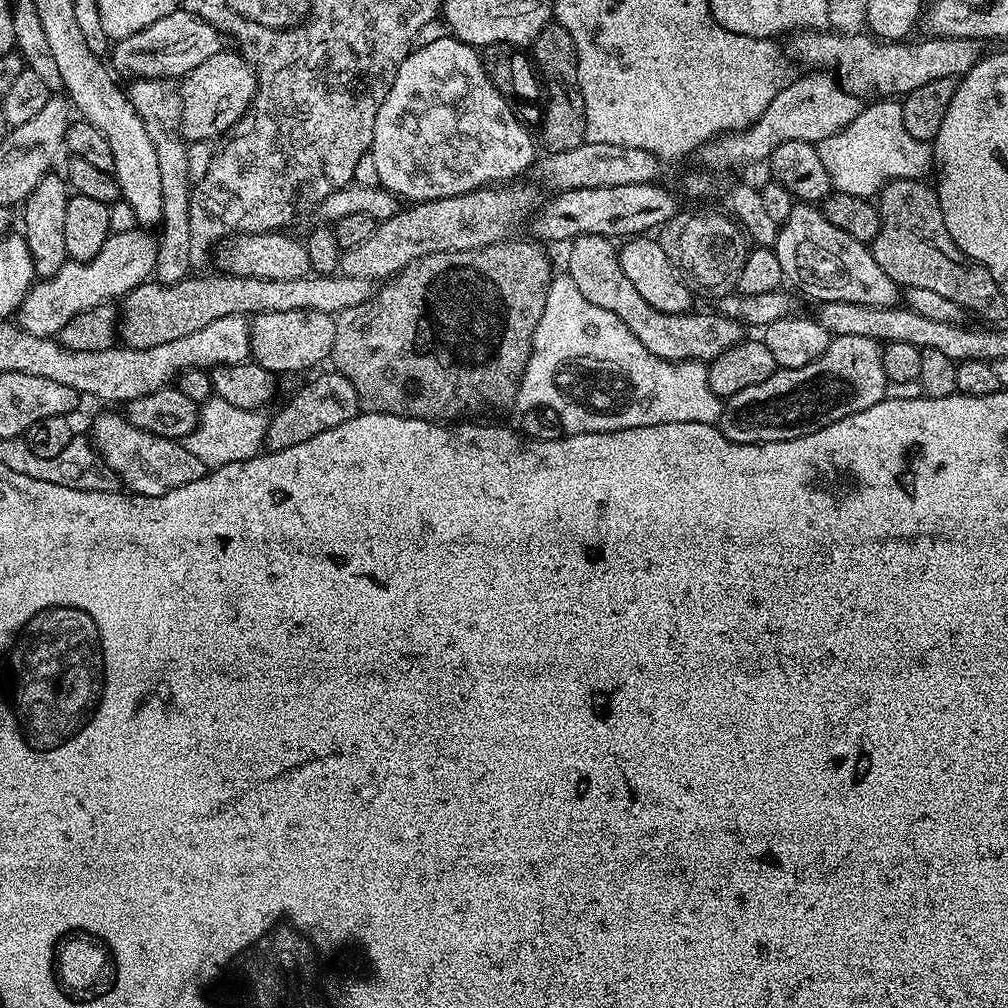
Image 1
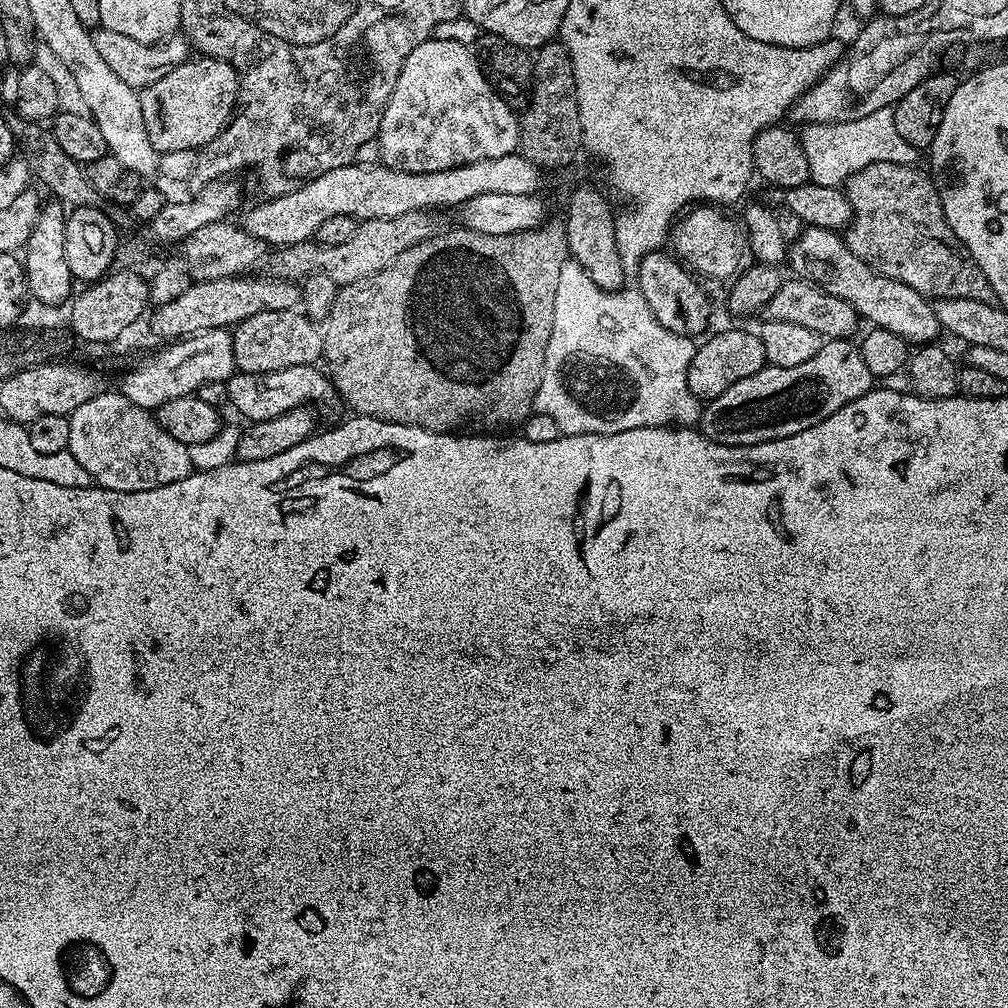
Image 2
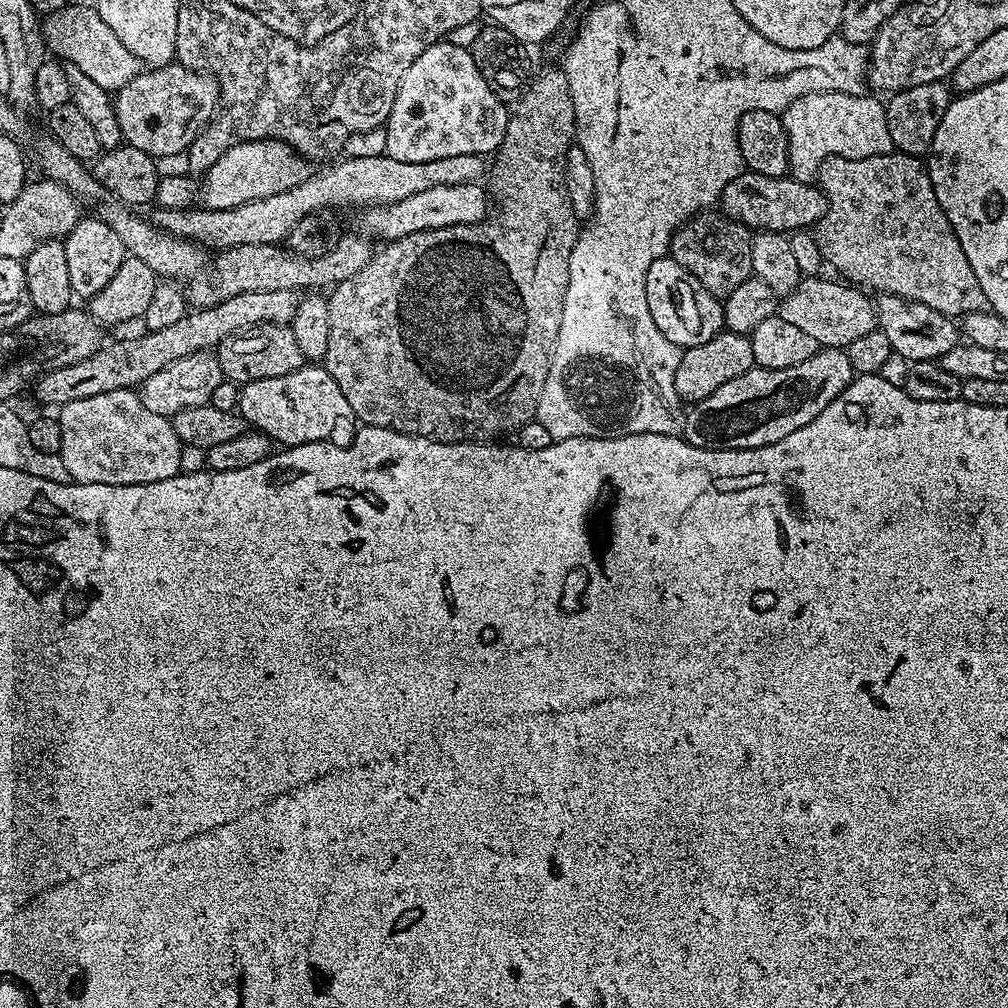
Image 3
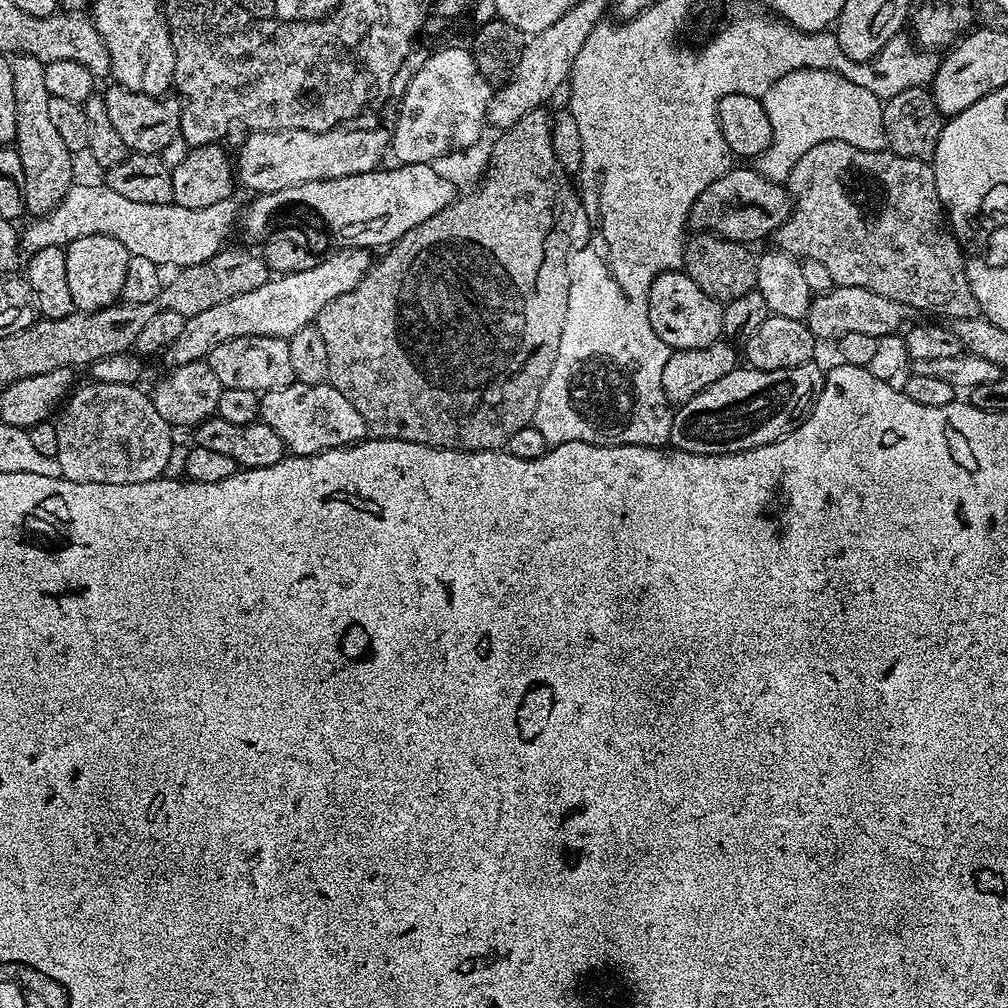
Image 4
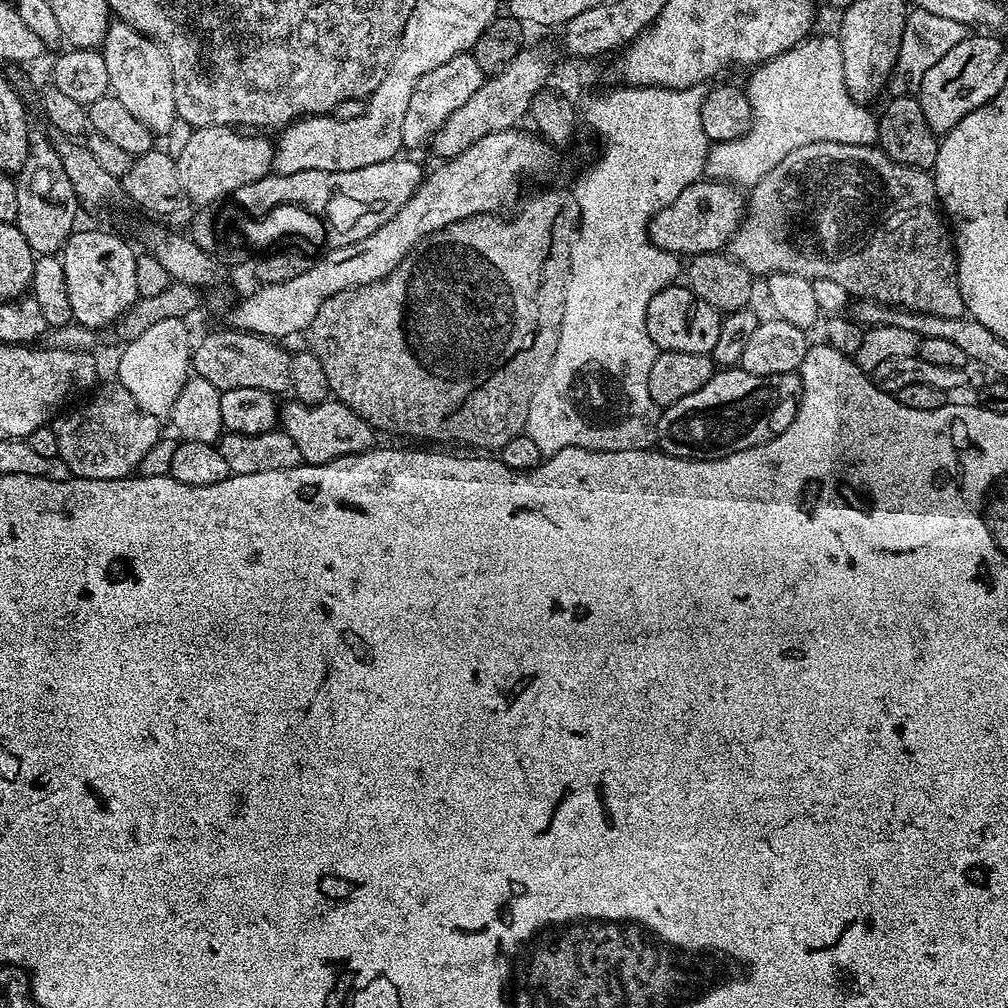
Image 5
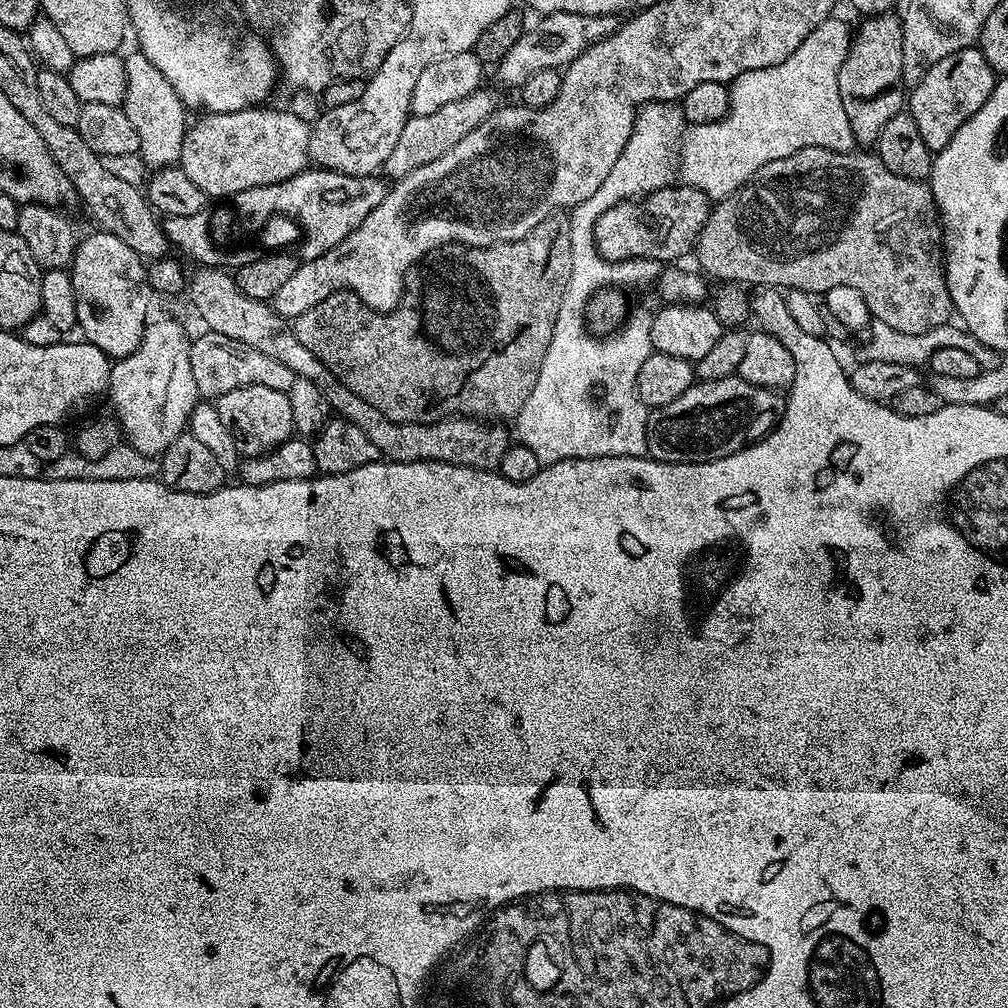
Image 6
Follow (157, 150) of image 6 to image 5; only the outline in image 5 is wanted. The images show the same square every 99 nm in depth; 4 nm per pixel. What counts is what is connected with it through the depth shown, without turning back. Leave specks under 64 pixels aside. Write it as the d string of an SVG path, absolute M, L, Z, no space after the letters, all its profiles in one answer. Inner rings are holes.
M112 22L108 25L102 51L106 62L106 74L110 74L108 87L111 95L116 96L118 102L122 102L122 106L126 106L126 110L130 110L130 114L134 114L134 118L138 118L138 122L145 124L153 134L168 133L178 117L174 106L174 74L170 70L168 55L164 53L163 47L151 35L140 32L129 24Z

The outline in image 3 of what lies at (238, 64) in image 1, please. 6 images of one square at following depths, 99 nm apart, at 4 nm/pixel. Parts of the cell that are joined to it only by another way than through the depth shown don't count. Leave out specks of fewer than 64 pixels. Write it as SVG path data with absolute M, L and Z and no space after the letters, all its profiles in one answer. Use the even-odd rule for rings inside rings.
M173 62L161 68L141 71L134 82L126 82L122 90L114 93L114 103L118 114L118 126L124 135L124 144L137 148L153 158L166 154L187 152L192 143L199 138L205 127L212 123L220 106L220 87L213 76L206 72L196 72L193 68Z

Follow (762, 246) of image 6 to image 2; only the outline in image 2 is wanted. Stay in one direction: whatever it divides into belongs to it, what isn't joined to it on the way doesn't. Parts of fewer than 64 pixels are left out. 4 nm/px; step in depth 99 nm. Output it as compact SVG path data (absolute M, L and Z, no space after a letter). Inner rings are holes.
M874 162L870 166L866 166L866 170L858 170L858 174L850 177L846 185L846 191L848 193L848 201L852 207L852 222L842 232L846 246L857 258L862 262L866 262L866 266L870 266L873 272L882 274L886 278L894 278L894 282L902 282L906 286L910 286L910 290L918 290L918 294L927 296L933 301L945 300L946 298L974 298L987 304L996 304L997 298L990 286L990 282L986 282L986 274L982 274L980 267L972 261L972 255L964 249L962 242L954 234L954 230L950 230L950 226L946 222L944 211L942 210L942 202L940 201L940 192L936 189L935 179L925 169L924 172L916 164Z

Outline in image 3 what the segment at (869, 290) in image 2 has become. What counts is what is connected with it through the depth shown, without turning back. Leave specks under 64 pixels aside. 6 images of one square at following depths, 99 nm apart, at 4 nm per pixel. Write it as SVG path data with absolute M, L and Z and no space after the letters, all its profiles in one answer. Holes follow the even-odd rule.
M881 295L875 301L878 330L890 338L893 353L909 362L934 360L939 362L954 346L962 343L962 328L953 317L922 306L917 300L903 300L901 296Z

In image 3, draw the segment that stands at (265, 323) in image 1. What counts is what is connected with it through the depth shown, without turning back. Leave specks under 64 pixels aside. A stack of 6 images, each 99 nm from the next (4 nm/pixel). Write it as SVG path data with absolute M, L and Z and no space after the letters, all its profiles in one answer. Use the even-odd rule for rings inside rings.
M258 324L241 330L235 336L226 338L214 350L218 366L222 366L225 380L243 386L246 382L258 382L258 378L278 378L303 368L306 359L303 356L294 330L287 324Z

